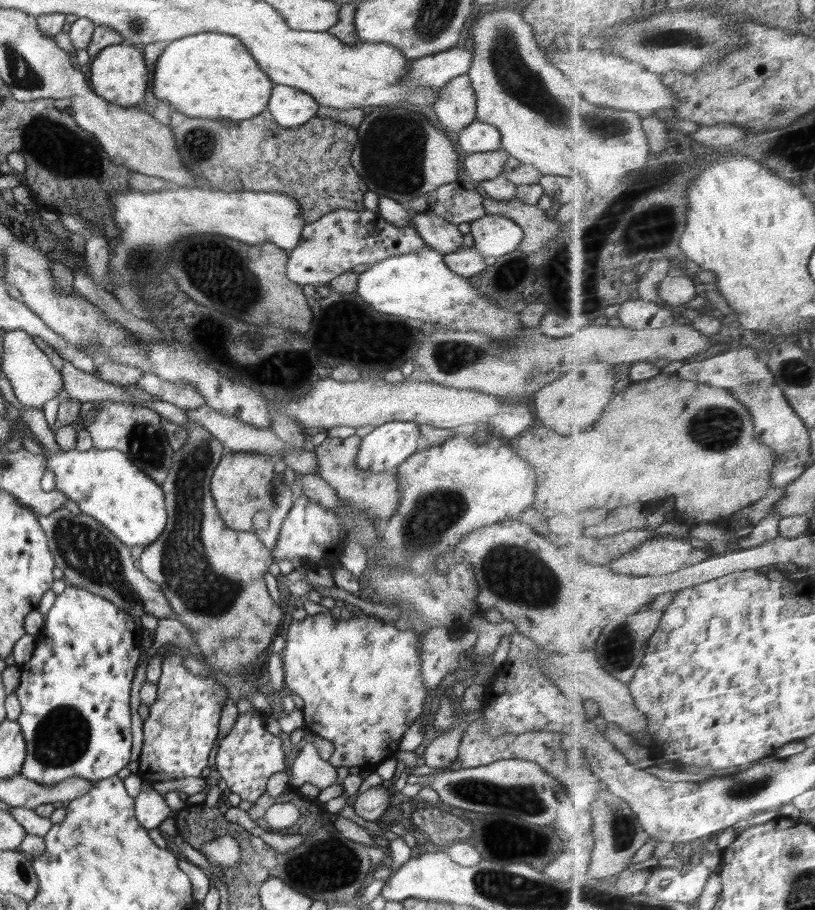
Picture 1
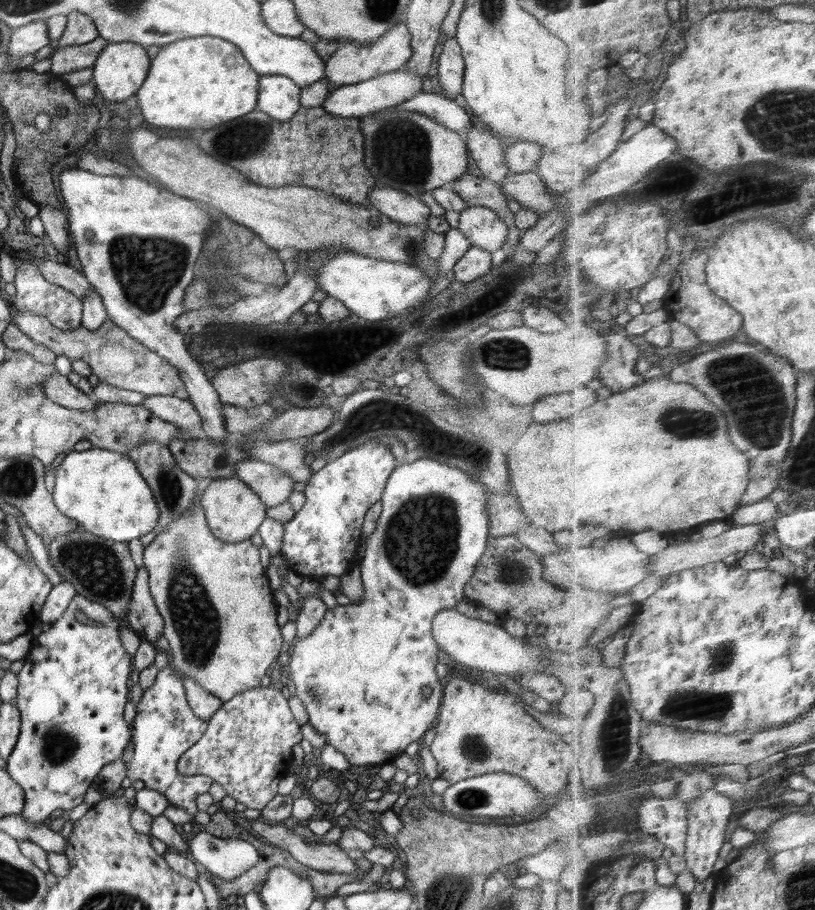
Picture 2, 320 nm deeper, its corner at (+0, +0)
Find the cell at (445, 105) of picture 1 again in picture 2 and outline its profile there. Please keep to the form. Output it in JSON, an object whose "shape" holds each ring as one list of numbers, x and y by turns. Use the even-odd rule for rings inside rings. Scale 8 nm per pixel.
{"shape":[[448,38,443,42,438,64,439,82,443,88,442,94,454,99,461,94,465,71,461,46,455,38]]}

